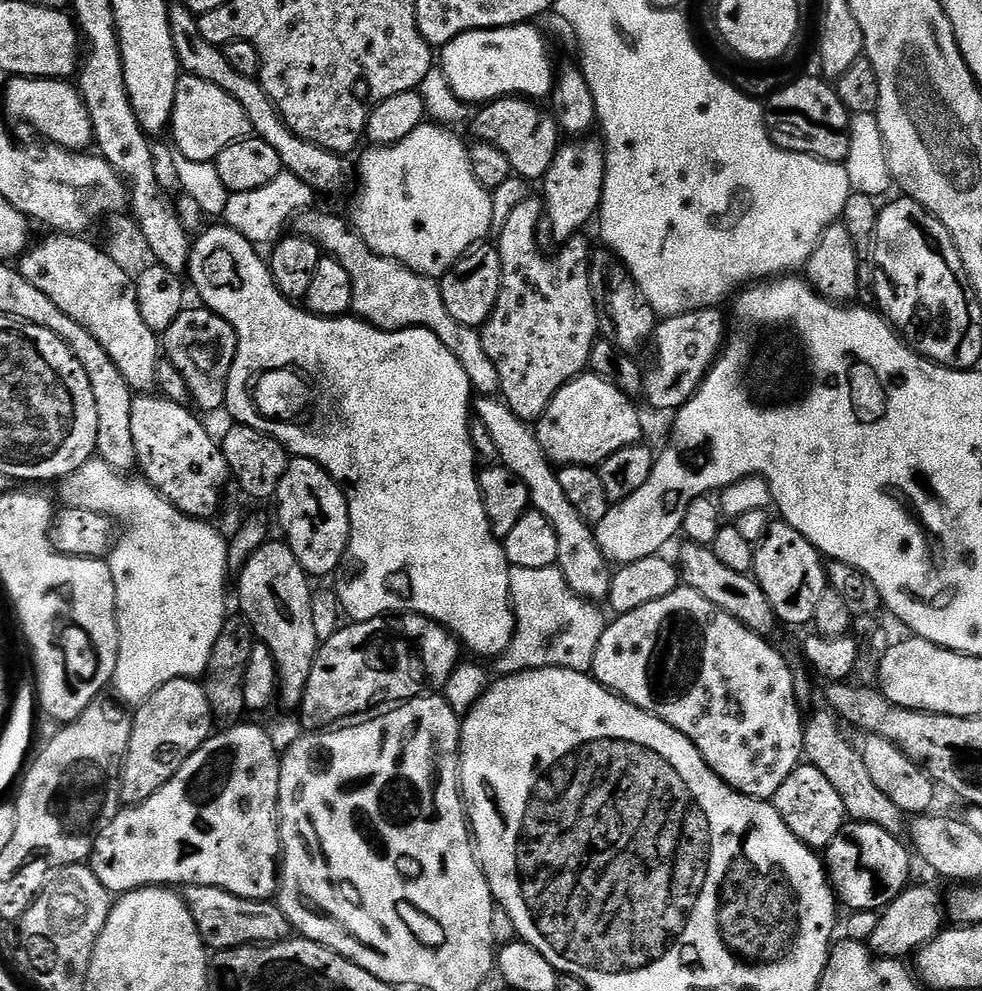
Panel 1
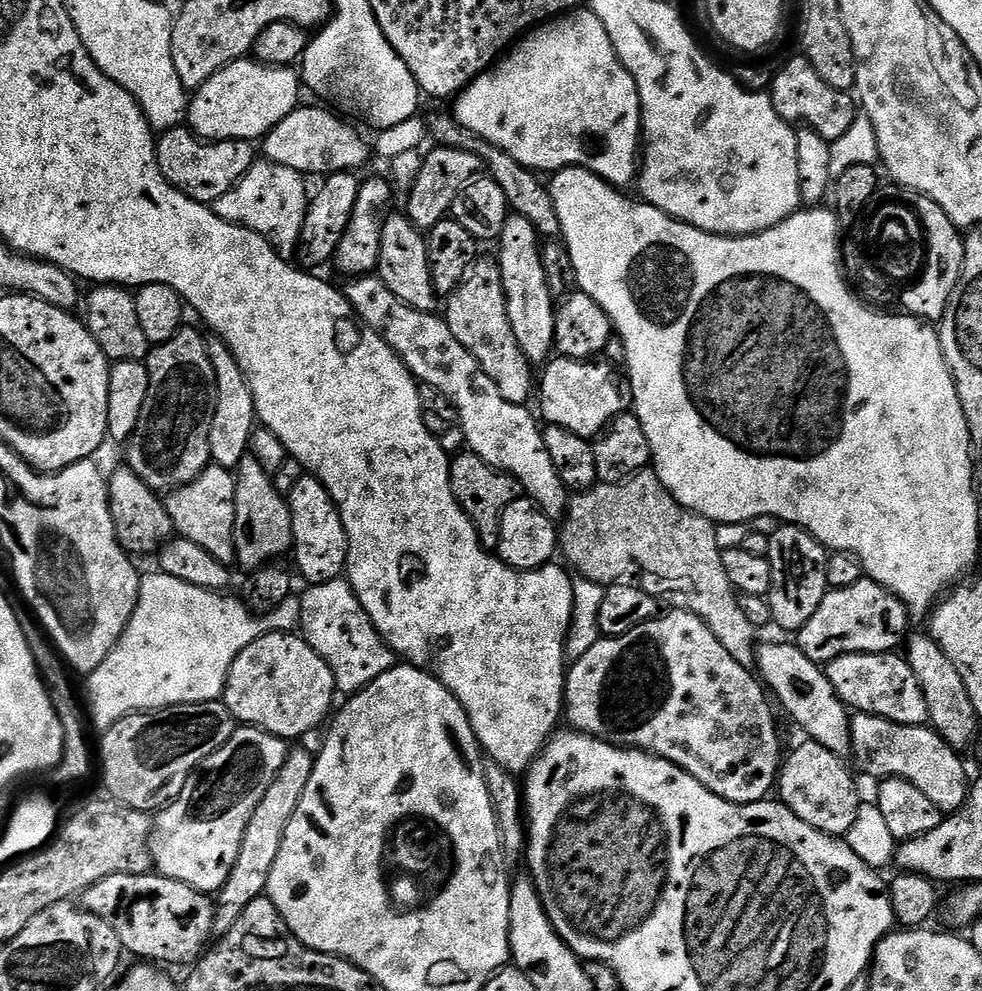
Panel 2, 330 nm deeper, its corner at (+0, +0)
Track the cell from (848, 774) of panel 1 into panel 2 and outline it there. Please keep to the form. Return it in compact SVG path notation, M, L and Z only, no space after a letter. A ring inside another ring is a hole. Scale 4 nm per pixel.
M645 470L620 484L597 483L594 488L575 493L558 528L558 548L577 577L605 586L617 583L616 559L660 580L688 584L684 588L687 611L706 622L714 638L726 646L730 658L752 666L756 663L758 630L742 614L740 596L726 578L716 530L713 521L681 506L662 486L656 471Z

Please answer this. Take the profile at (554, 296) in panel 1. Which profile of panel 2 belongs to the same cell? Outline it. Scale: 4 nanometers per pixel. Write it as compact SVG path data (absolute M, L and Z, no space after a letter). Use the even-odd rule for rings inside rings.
M481 255L472 266L472 271L465 278L464 283L447 297L448 305L442 308L442 318L450 326L450 334L470 350L470 354L482 366L482 370L498 386L502 398L506 402L527 405L528 395L534 392L534 376L532 380L533 365L528 363L526 354L518 346L518 338L514 338L514 330L510 330L508 321L508 299L504 297L504 284L500 280L500 266L495 259Z

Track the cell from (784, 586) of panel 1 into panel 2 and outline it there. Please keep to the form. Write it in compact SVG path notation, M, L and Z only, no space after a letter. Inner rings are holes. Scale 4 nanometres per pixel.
M781 523L780 528L774 530L774 534L769 536L768 541L770 550L767 557L772 571L772 585L766 599L772 608L772 624L775 627L785 628L789 634L795 634L802 626L806 626L806 622L810 622L814 610L818 610L822 598L830 590L826 582L826 562L830 552L823 544L817 542L805 528L799 528L797 524Z

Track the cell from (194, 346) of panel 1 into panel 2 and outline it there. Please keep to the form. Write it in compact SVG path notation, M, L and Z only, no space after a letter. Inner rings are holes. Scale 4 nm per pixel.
M191 326L181 328L178 334L174 334L174 338L170 338L170 342L165 344L157 344L149 351L146 357L148 366L148 393L146 394L146 402L142 406L142 414L138 418L138 426L131 440L127 441L128 460L127 467L132 469L134 474L138 474L138 478L142 478L142 482L146 482L146 486L150 486L152 491L157 494L167 494L173 492L175 488L186 486L190 482L194 482L202 474L202 470L207 468L210 463L210 422L214 418L214 406L216 405L216 379L214 378L214 366L210 366L210 358L208 357L208 345L205 337L200 337L200 332Z

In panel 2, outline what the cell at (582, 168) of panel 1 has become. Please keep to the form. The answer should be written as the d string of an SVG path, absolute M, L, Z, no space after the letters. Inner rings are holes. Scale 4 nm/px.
M512 214L502 230L498 247L500 280L504 284L504 297L508 299L510 330L514 330L514 338L518 338L518 346L522 354L526 354L528 363L533 366L543 365L554 352L557 305L546 286L546 274L542 274L541 237L526 218Z

